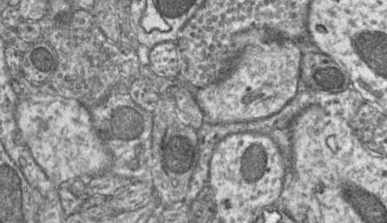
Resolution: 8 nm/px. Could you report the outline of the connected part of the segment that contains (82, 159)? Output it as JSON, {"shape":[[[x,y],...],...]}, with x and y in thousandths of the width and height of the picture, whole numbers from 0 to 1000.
{"shape":[[[129,422],[54,435],[41,471],[47,587],[142,834],[274,776],[284,749],[287,695],[240,565],[230,489],[194,444]]]}

